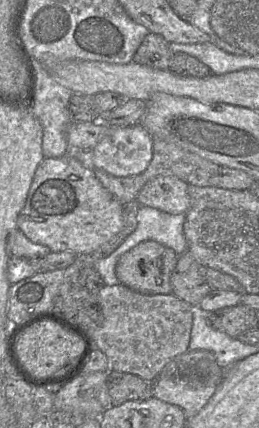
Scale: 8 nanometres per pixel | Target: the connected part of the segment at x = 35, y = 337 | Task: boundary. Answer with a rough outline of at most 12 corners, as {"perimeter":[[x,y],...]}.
{"perimeter":[[51,320],[26,329],[16,351],[48,379],[85,353],[82,339]]}

